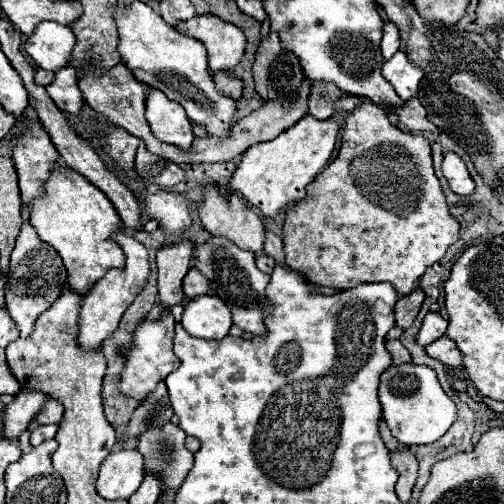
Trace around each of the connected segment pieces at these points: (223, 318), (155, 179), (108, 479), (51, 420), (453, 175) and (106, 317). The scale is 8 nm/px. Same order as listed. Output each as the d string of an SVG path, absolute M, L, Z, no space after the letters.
M204 294L188 300L182 316L182 326L196 338L222 340L232 326L232 314L218 296Z
M142 142L138 146L134 166L138 176L148 184L176 186L178 182L184 180L184 170L178 164L174 164L172 160L164 160L162 156L150 154Z
M114 450L100 466L96 492L106 500L128 500L144 480L144 460L136 450Z
M48 400L48 404L42 406L42 410L36 414L34 422L36 424L58 424L62 420L64 408L58 404L58 400Z
M446 152L444 162L442 162L442 174L448 180L452 192L462 194L462 196L468 196L474 192L474 180L470 178L468 168L458 154Z
M118 230L112 234L112 240L116 244L120 244L120 248L124 250L126 256L126 264L124 268L110 268L102 280L98 280L88 296L84 298L84 304L80 308L80 334L78 334L78 342L84 350L96 350L104 338L108 338L116 328L118 322L124 314L124 310L132 304L132 300L142 292L148 276L150 276L150 262L148 262L148 250L144 248L144 244L140 244L136 238L128 236L124 230Z

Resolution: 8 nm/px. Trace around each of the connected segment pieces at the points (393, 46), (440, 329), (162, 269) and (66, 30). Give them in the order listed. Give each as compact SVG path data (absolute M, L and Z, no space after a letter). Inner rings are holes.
M384 22L382 32L384 32L384 36L382 36L382 56L390 58L400 48L400 34L398 34L398 28L392 22Z
M428 312L426 318L424 318L424 322L422 322L422 328L420 328L418 336L416 336L416 342L418 342L420 346L432 344L432 342L438 340L440 336L444 336L446 324L448 324L448 322L446 322L438 312Z
M188 238L178 244L166 244L156 252L158 294L164 308L172 308L174 304L184 300L182 280L190 268L192 250L194 250L194 242Z
M44 22L36 26L24 50L34 60L36 66L50 72L58 72L60 68L66 68L70 64L74 46L76 46L76 36L70 26Z

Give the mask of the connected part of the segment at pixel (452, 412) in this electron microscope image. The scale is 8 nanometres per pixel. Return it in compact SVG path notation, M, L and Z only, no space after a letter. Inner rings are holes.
M390 366L380 376L380 402L392 436L406 446L432 444L434 440L440 440L458 418L456 404L446 396L436 378L436 372L428 366Z

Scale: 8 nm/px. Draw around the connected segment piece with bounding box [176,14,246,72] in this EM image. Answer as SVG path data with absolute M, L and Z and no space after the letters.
M202 14L190 20L182 20L176 24L176 28L186 36L204 42L208 52L208 68L212 72L230 70L244 56L246 36L242 34L242 30L214 14Z

